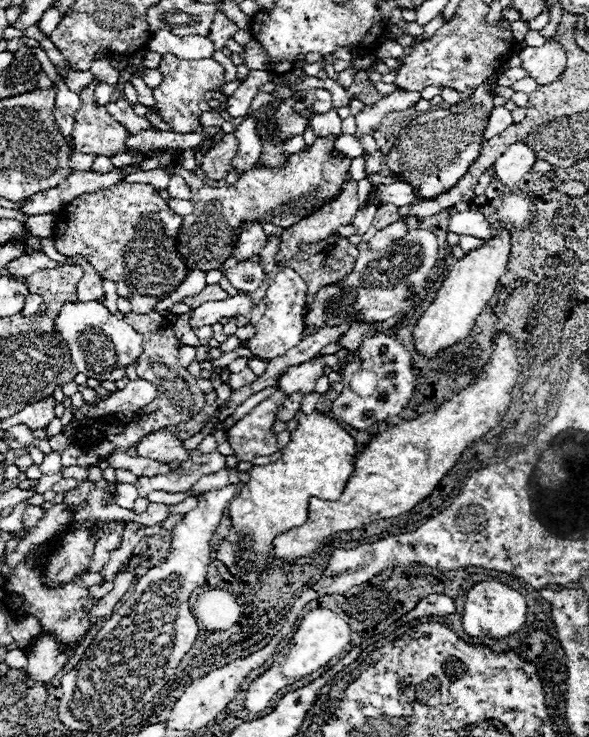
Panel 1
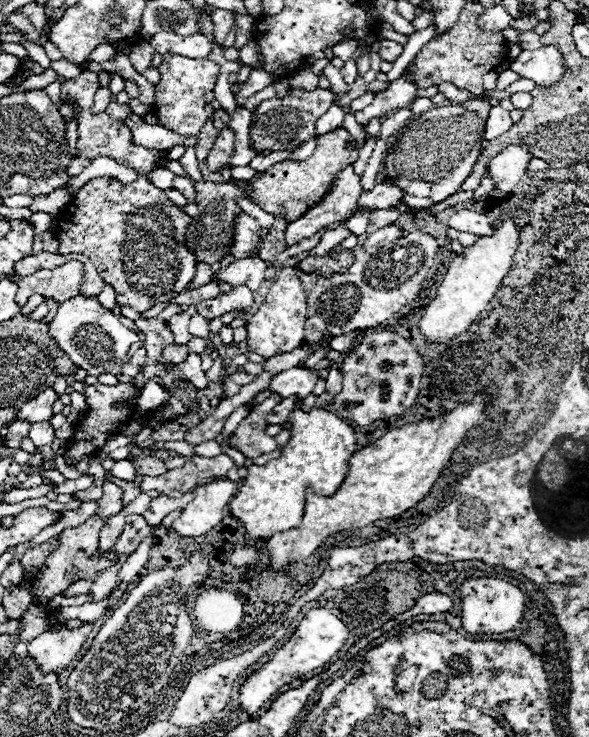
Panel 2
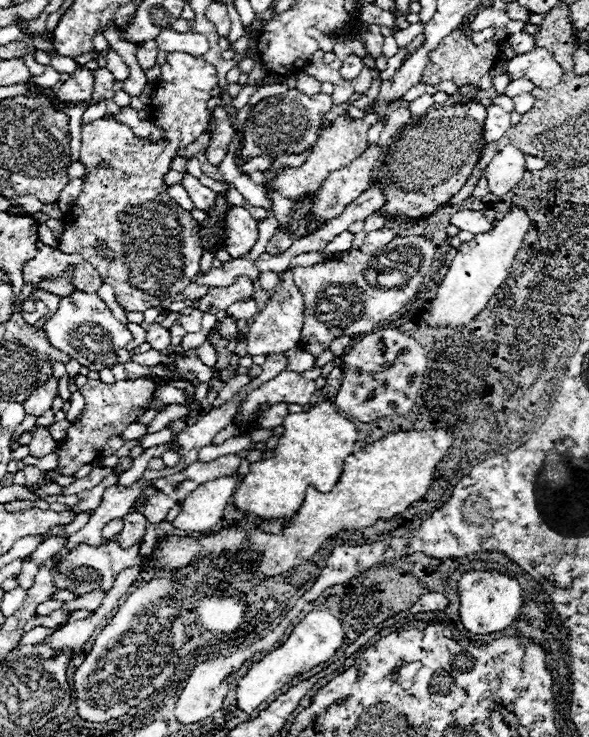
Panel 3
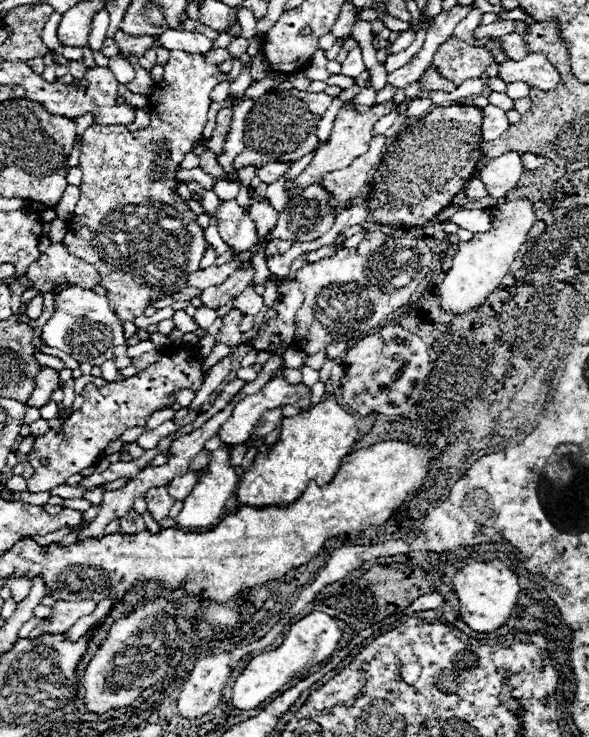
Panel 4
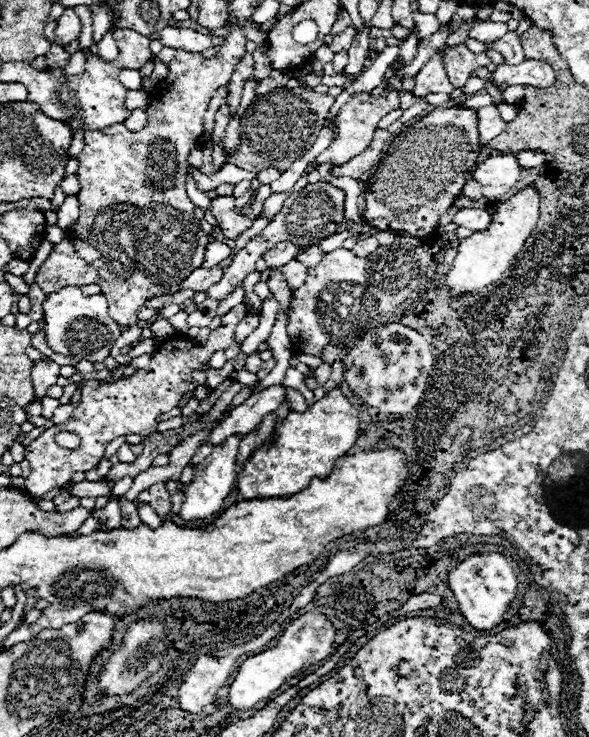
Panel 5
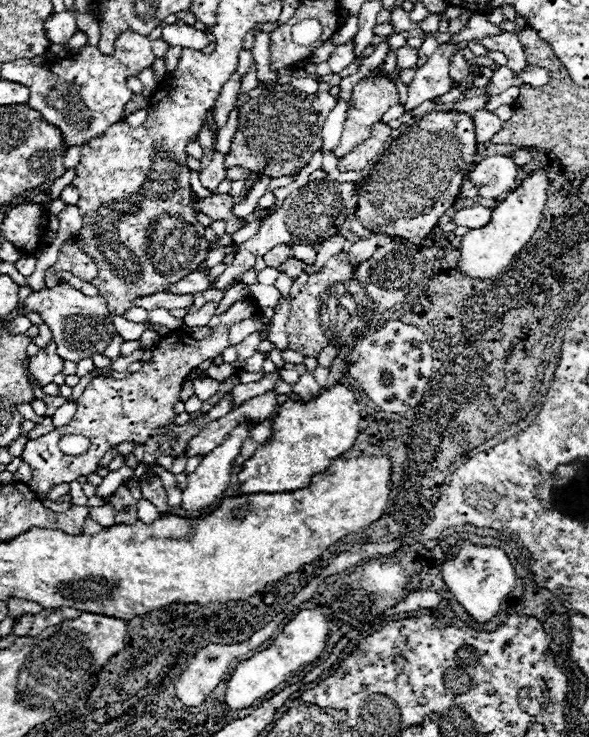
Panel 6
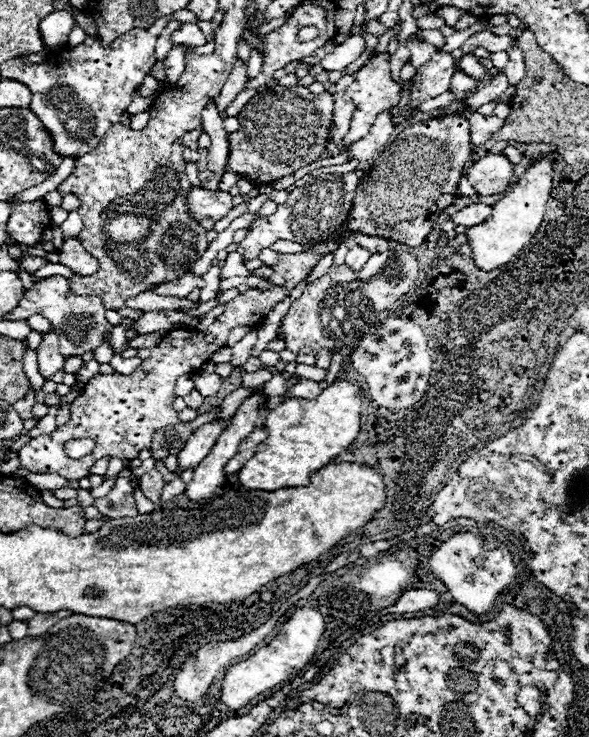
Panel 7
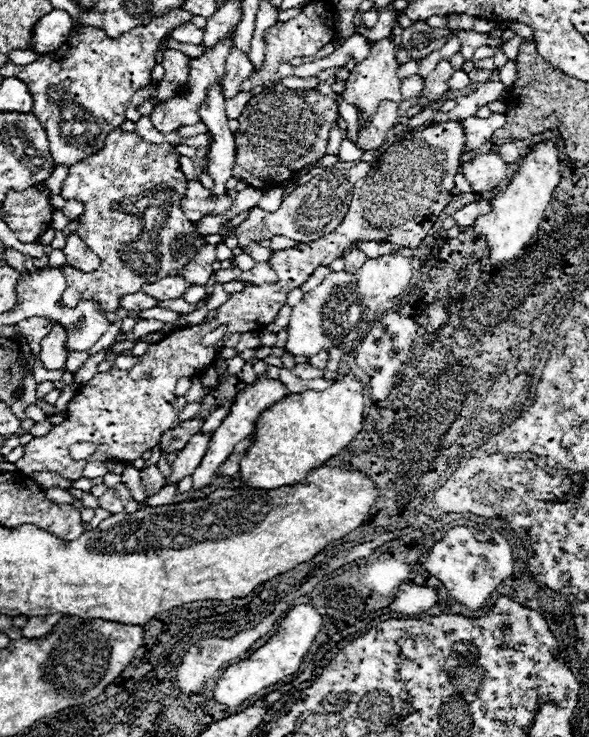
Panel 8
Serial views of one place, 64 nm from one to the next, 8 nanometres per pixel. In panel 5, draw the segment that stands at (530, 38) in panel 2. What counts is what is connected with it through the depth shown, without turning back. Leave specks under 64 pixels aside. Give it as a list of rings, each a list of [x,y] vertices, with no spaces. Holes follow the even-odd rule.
[[[506,32],[502,38],[494,40],[494,42],[486,42],[488,48],[498,50],[506,62],[510,62],[510,66],[516,66],[518,62],[524,62],[524,50],[522,50],[522,42],[520,36],[516,32]]]

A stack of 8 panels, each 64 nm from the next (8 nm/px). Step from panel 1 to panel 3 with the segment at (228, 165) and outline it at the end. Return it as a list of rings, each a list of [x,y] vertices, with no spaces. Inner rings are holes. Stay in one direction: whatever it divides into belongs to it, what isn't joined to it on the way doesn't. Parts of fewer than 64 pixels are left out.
[[[223,107],[215,108],[213,116],[216,120],[216,128],[214,128],[214,134],[210,138],[210,146],[206,148],[206,156],[208,156],[210,164],[218,166],[220,160],[226,156],[228,144],[232,140],[232,122],[230,122],[228,112]]]

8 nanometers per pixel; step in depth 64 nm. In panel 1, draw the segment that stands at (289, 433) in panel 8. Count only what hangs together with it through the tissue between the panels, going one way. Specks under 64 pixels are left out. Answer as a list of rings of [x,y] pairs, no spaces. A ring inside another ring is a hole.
[[[298,412],[296,420],[298,428],[282,448],[282,458],[266,466],[252,466],[248,472],[250,480],[240,488],[238,498],[234,498],[228,508],[232,528],[228,542],[218,546],[216,558],[246,584],[256,584],[264,572],[274,536],[301,526],[307,520],[310,496],[338,500],[354,470],[354,456],[358,454],[356,442],[338,420],[320,412]]]

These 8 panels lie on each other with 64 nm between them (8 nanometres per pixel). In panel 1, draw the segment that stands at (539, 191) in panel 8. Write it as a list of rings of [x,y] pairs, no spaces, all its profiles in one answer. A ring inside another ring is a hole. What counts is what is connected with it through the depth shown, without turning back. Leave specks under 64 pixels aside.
[[[508,228],[498,230],[498,234],[490,240],[484,240],[484,244],[476,250],[470,250],[462,260],[454,260],[448,276],[444,278],[434,302],[428,306],[428,310],[422,314],[418,324],[414,326],[414,340],[416,350],[424,352],[426,356],[436,356],[440,350],[460,342],[470,334],[470,326],[474,326],[474,320],[484,310],[492,294],[496,292],[496,286],[506,272],[508,260],[510,260],[510,248],[512,248],[512,236]]]

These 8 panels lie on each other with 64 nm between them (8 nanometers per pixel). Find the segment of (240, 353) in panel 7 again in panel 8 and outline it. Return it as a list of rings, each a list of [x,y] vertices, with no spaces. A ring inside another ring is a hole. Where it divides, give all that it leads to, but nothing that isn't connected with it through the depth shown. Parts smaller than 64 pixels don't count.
[[[242,334],[240,342],[236,344],[236,350],[238,350],[238,354],[240,354],[242,350],[248,350],[248,348],[258,348],[258,346],[260,346],[260,340],[258,340],[258,336],[256,336],[256,334]],[[236,354],[232,360],[228,360],[228,370],[224,372],[224,376],[220,376],[220,380],[218,380],[218,384],[222,384],[228,376],[234,376],[234,374],[238,374],[238,372],[242,372],[242,368],[244,368],[244,360]]]

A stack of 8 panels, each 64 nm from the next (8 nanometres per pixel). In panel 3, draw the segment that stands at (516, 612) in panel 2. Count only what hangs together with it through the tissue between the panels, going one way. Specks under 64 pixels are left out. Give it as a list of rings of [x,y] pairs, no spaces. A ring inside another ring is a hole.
[[[468,570],[458,578],[460,618],[466,630],[474,634],[490,634],[508,628],[522,608],[520,584],[498,570]]]

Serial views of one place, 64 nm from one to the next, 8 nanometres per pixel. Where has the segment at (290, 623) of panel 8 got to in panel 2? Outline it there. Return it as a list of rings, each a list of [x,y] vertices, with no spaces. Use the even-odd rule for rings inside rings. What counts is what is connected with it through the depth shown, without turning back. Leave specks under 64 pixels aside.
[[[312,608],[300,620],[292,638],[280,650],[276,650],[264,666],[260,666],[252,676],[244,680],[244,684],[240,686],[240,708],[248,714],[260,710],[284,684],[290,684],[294,678],[300,678],[302,674],[324,666],[334,654],[338,654],[338,650],[342,650],[346,640],[348,628],[338,616],[334,616],[328,608]]]

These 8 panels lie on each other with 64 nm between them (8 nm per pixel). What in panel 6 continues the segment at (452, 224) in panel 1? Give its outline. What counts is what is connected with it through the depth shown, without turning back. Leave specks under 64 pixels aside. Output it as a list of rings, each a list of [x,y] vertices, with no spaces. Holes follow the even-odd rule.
[[[472,206],[472,208],[464,208],[460,212],[454,214],[452,222],[456,222],[458,226],[466,226],[466,228],[480,228],[486,226],[490,222],[490,214],[492,210],[486,206]]]

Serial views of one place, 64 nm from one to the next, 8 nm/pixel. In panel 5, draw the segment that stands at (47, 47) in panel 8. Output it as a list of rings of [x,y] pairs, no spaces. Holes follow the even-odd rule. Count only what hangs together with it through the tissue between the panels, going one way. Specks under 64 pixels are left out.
[[[66,8],[66,12],[56,20],[56,28],[54,28],[54,40],[62,46],[70,44],[72,40],[76,40],[82,32],[82,22],[76,16],[76,12],[72,8]]]

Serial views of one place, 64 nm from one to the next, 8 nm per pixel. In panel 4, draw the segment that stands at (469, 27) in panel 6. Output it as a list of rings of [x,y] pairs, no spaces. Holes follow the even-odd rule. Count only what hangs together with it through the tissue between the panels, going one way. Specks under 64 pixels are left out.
[[[500,20],[500,22],[486,24],[486,26],[478,26],[474,30],[474,38],[478,38],[478,40],[482,40],[482,38],[496,40],[496,38],[502,38],[504,34],[508,34],[508,32],[514,32],[514,22],[512,20]]]

